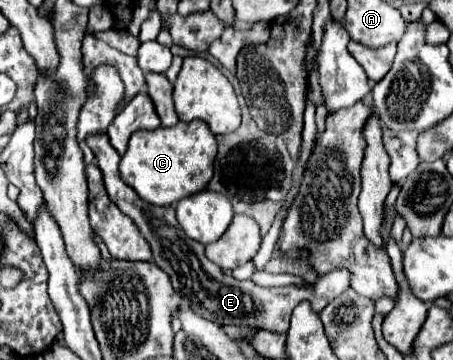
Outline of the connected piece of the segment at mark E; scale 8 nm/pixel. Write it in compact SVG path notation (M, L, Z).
M105 133L91 135L87 139L87 145L95 153L95 163L103 171L105 187L115 201L115 205L131 217L131 221L139 227L141 235L153 249L153 261L159 269L163 269L173 283L173 289L179 297L183 297L183 305L189 307L193 313L205 317L207 321L213 321L215 325L249 325L249 327L261 327L265 331L273 333L285 333L289 329L291 311L301 301L311 301L315 311L321 311L327 307L335 297L339 297L349 287L349 269L335 269L327 275L321 275L313 289L299 289L299 287L259 287L253 281L237 281L233 275L227 275L223 269L217 269L213 261L205 257L205 249L201 243L185 237L183 229L179 227L175 219L175 207L173 205L151 205L141 201L133 189L121 181L119 175L119 159L121 155L111 147Z

